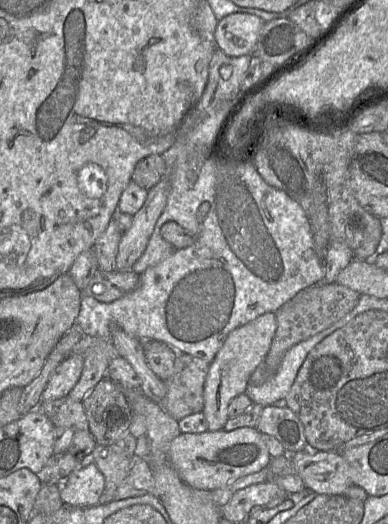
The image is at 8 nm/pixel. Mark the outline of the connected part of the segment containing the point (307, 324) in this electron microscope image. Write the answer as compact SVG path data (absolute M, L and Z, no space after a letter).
M318 283L299 291L290 301L276 312L277 329L265 359L255 369L249 379L253 386L260 386L277 373L285 353L294 345L329 328L357 305L360 293L337 283Z

